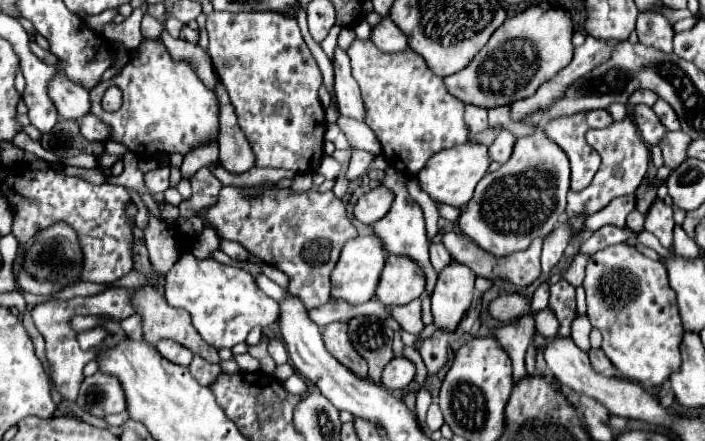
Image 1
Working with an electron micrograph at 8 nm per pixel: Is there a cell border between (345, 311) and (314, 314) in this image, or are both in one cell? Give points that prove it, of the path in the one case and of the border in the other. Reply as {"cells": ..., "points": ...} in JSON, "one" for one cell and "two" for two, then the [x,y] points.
{"cells":"one","points":[[329,315]]}

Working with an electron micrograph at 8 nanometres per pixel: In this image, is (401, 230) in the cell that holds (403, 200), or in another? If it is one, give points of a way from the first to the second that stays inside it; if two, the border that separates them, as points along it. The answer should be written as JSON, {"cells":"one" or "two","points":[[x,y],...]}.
{"cells":"one","points":[[404,215]]}

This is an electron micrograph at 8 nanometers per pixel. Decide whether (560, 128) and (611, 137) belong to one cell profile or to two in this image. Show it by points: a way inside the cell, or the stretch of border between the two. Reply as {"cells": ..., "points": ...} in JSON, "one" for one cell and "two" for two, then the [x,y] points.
{"cells":"two","points":[[595,175],[599,170],[599,165],[601,165],[601,159],[599,153],[586,144],[585,133],[589,129],[610,127],[614,121]]}

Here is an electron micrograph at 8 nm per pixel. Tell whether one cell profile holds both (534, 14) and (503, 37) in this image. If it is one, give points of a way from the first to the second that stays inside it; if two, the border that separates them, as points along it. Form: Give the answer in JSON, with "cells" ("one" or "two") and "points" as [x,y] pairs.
{"cells":"one","points":[[520,24]]}

